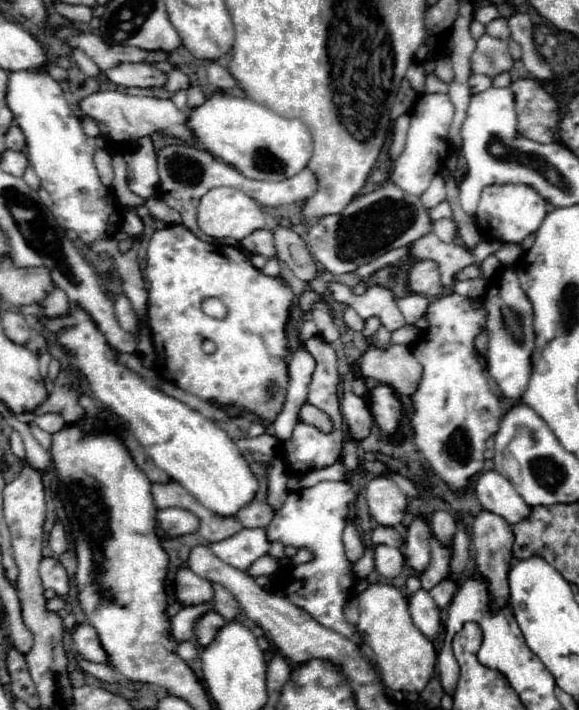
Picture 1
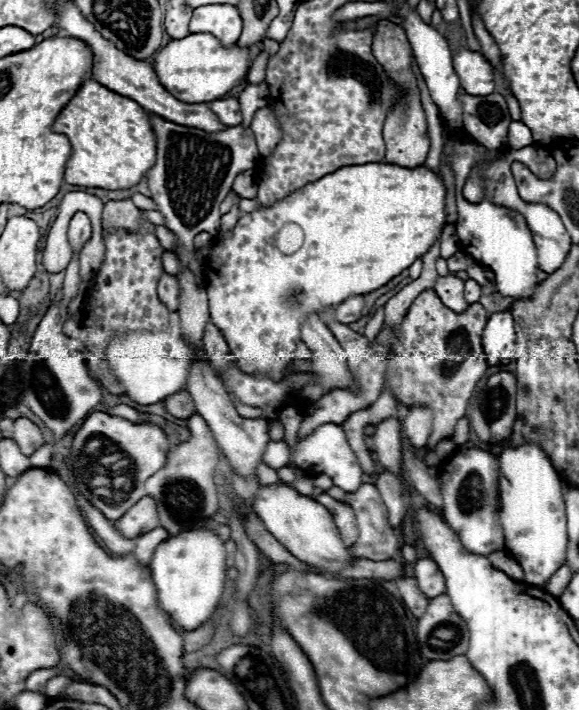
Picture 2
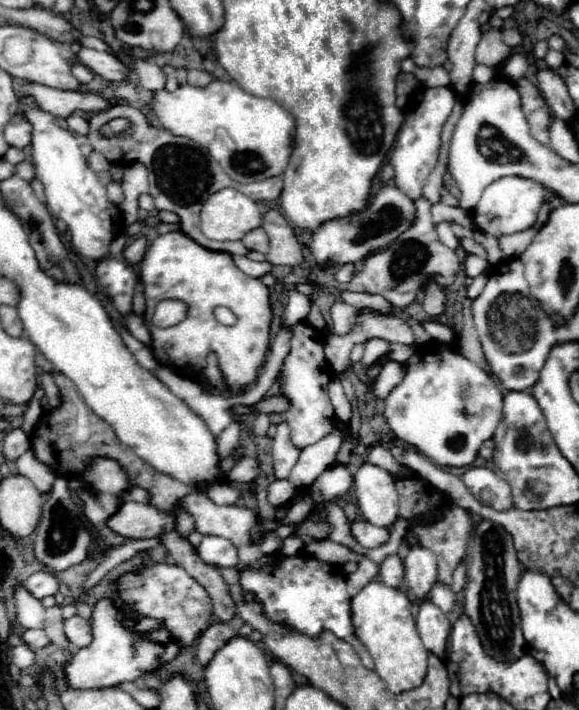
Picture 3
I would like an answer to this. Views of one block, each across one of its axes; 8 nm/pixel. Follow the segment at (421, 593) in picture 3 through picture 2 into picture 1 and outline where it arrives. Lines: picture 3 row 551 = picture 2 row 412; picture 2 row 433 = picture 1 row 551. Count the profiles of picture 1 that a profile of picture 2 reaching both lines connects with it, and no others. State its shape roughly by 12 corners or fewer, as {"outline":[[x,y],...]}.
{"outline":[[412,520],[406,538],[406,564],[426,572],[430,564],[430,528]]}

